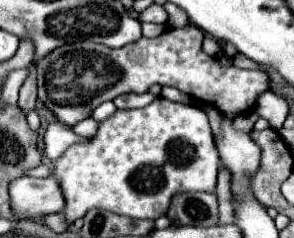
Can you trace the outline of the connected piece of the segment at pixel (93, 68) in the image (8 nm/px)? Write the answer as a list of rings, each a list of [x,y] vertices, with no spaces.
[[[188,24],[186,28],[176,28],[176,30],[170,28],[170,30],[162,32],[158,38],[142,36],[140,40],[130,42],[116,50],[106,48],[102,44],[94,44],[94,42],[66,44],[62,48],[56,48],[54,52],[50,52],[50,56],[46,56],[38,62],[38,94],[42,96],[42,102],[58,116],[58,120],[68,126],[74,126],[80,120],[92,116],[94,108],[100,106],[102,102],[114,100],[120,94],[130,94],[130,92],[144,94],[144,92],[148,92],[148,88],[152,84],[178,88],[192,98],[208,102],[210,106],[218,108],[226,118],[234,120],[236,116],[252,110],[258,96],[268,90],[268,76],[262,70],[242,70],[242,68],[234,68],[234,66],[222,66],[218,62],[218,58],[208,56],[202,50],[202,38],[204,38],[204,32],[200,28],[194,28],[192,24]]]

